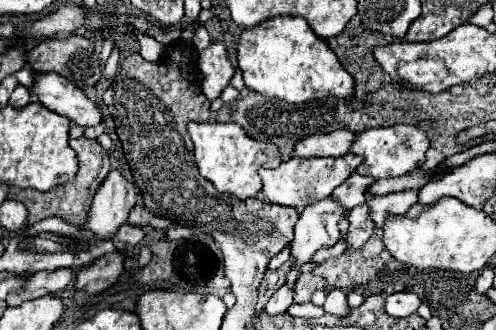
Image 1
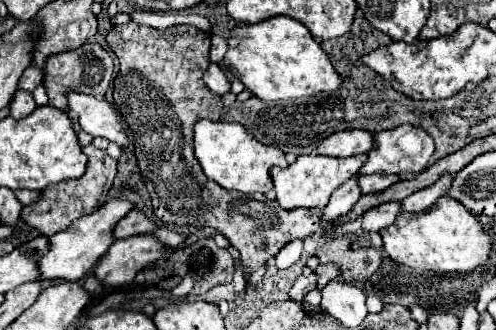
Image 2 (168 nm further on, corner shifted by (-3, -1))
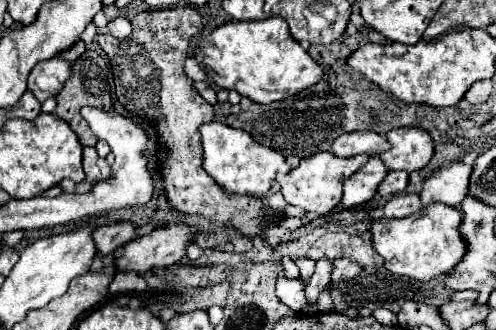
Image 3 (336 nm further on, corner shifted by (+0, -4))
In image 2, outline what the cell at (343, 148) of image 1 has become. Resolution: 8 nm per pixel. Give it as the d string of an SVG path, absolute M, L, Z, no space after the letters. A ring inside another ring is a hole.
M343 130L327 136L317 146L317 154L349 158L355 154L369 152L373 148L373 134L367 130Z

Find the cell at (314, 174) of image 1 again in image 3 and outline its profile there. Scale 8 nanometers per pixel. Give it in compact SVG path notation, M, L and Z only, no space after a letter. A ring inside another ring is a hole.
M330 151L316 153L308 159L302 159L296 169L292 169L288 175L278 175L278 183L282 187L282 195L290 205L298 205L306 211L314 211L318 215L328 215L334 211L334 207L342 199L342 185L344 179L354 175L362 165L366 165L368 155L358 155L358 157L336 157Z

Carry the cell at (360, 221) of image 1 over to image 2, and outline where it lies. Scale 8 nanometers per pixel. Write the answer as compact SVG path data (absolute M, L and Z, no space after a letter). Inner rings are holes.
M387 202L381 206L371 208L367 214L363 214L363 232L379 232L385 226L391 226L395 216L399 214L399 202Z

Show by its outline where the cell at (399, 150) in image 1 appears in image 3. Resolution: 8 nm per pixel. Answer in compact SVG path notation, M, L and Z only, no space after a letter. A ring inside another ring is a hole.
M400 127L386 133L390 149L382 153L382 161L390 171L414 171L428 165L434 155L434 141L426 129Z

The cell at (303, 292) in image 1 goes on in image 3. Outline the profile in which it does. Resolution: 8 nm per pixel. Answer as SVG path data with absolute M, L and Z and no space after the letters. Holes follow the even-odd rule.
M336 259L334 271L332 271L332 281L340 283L340 281L346 281L346 279L354 279L360 271L362 271L362 267L358 263L348 261L348 259Z

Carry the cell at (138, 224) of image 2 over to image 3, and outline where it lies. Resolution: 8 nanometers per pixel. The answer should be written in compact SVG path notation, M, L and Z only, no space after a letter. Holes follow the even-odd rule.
M114 223L114 225L104 225L98 227L92 233L94 245L100 255L110 255L116 251L120 245L132 241L136 237L136 225L132 223Z

